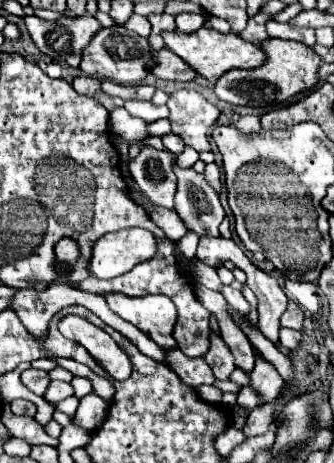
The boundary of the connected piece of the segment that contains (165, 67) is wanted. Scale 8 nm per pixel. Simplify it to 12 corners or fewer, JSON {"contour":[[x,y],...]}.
{"contour":[[168,48],[156,54],[156,78],[190,82],[198,76]]}

